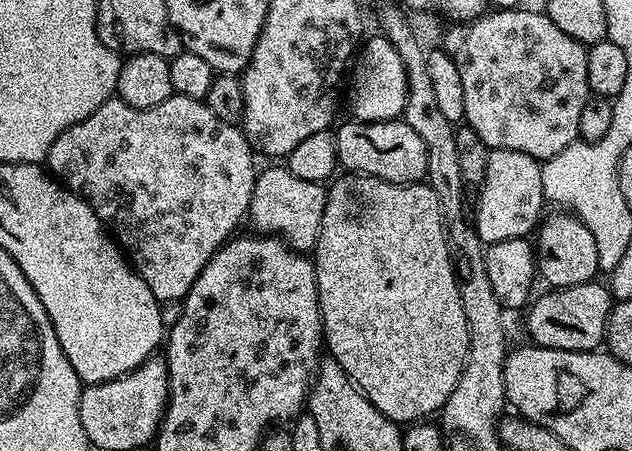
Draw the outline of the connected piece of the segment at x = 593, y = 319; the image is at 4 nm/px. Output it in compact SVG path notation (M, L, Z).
M589 282L569 288L552 288L551 290L544 290L548 292L542 293L540 297L537 295L526 308L528 332L532 335L531 343L542 348L557 348L571 352L591 352L599 349L604 344L606 322L614 301L611 291L605 285L603 288L602 285L596 283Z

